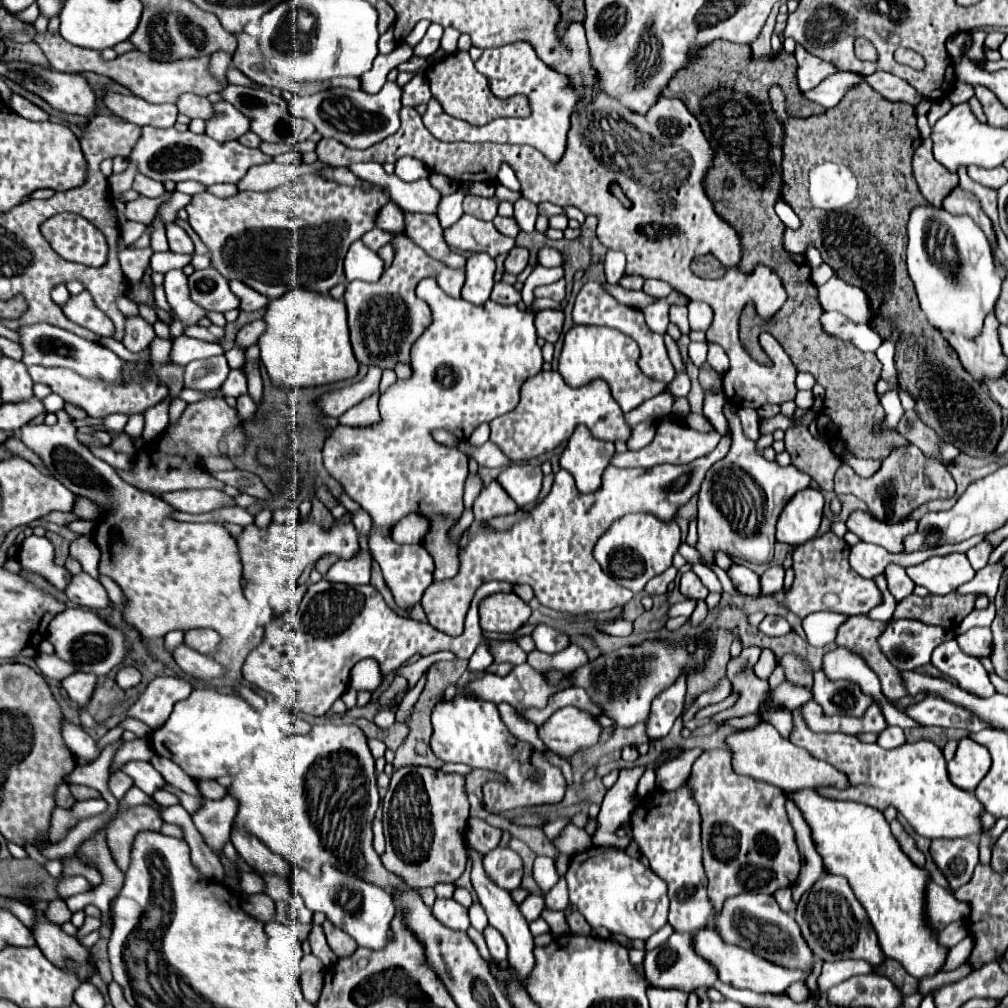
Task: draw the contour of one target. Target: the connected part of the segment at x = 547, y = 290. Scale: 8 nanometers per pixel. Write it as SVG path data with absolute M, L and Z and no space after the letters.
M559 279L555 283L549 283L549 285L541 285L541 287L535 287L535 297L549 297L553 301L561 301L565 297L565 279Z

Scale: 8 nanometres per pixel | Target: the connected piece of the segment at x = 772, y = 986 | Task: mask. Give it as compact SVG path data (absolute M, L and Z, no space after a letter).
M711 925L699 927L691 935L693 935L695 953L699 957L707 959L709 965L713 965L713 969L717 971L719 981L723 981L723 983L727 983L735 989L749 989L749 991L755 991L755 993L783 993L791 983L795 983L799 979L807 979L807 973L803 973L803 971L787 971L779 965L767 963L763 957L755 955L753 951L747 951L743 947L735 947L735 945L725 943L715 925L713 927Z

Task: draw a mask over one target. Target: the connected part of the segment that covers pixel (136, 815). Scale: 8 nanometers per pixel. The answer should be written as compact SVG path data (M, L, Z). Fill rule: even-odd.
M157 803L131 807L111 823L107 831L107 845L115 857L115 863L121 867L121 871L127 871L129 867L129 849L131 849L133 837L141 829L153 829L153 831L161 829L163 819L159 809L161 807Z

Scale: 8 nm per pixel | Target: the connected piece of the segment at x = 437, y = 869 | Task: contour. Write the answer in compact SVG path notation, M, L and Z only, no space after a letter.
M425 765L399 767L391 775L391 785L383 801L383 831L387 841L385 855L381 855L383 865L403 877L409 887L455 883L467 863L467 811L469 803L463 775Z

